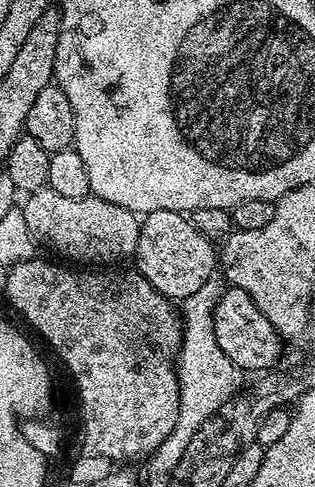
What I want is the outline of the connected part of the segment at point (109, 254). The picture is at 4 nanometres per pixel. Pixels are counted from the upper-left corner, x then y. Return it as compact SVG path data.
M46 187L30 193L21 209L26 228L32 237L48 240L55 248L71 248L80 240L87 252L99 260L123 260L132 255L139 241L140 217L128 208L100 200L92 194L85 198L64 198L57 190Z

